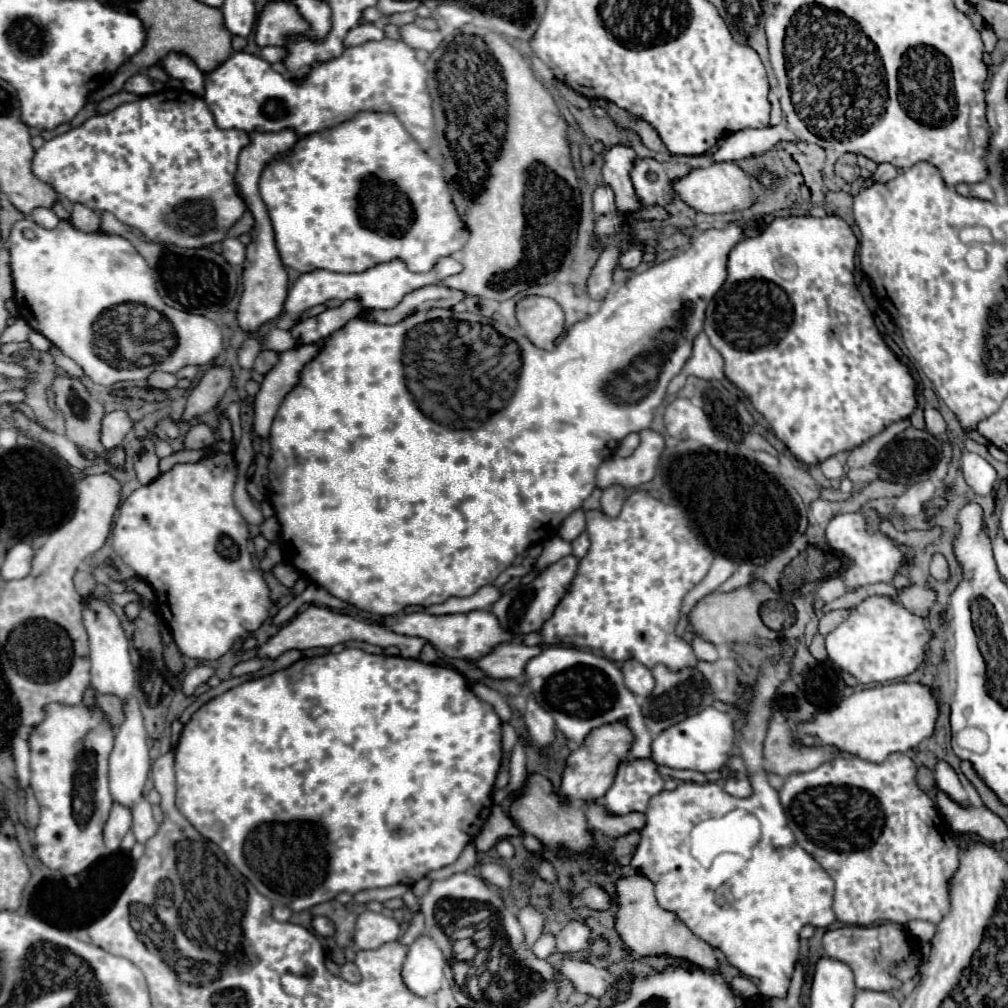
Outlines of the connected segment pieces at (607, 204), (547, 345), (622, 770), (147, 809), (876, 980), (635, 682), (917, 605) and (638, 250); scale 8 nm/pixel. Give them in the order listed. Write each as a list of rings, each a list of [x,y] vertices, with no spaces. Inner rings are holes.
[[[601,185],[593,193],[593,211],[595,215],[609,215],[615,211],[615,199],[613,191],[607,185]]]
[[[525,297],[517,303],[517,321],[519,327],[523,329],[523,333],[527,335],[527,339],[531,339],[531,343],[539,349],[547,349],[551,351],[551,347],[555,347],[555,339],[563,333],[563,309],[549,297]]]
[[[629,759],[619,765],[615,783],[601,801],[613,815],[627,815],[631,811],[645,813],[649,799],[663,791],[663,783],[651,759]]]
[[[143,797],[135,803],[133,807],[133,831],[135,831],[135,837],[139,843],[145,843],[149,841],[155,833],[157,833],[159,825],[155,823],[153,819],[153,813],[151,813],[151,803]]]
[[[883,923],[883,925],[873,925],[873,927],[851,925],[851,927],[841,927],[841,929],[829,929],[823,935],[823,949],[825,949],[825,955],[839,959],[851,967],[859,989],[891,991],[901,985],[889,973],[889,965],[905,959],[905,955],[907,955],[907,943],[905,943],[905,933],[903,933],[901,925]],[[875,939],[877,939],[877,947],[873,947],[873,943],[871,943]]]
[[[629,659],[629,661],[623,663],[621,671],[623,671],[623,677],[625,677],[625,685],[631,693],[641,695],[641,697],[651,695],[651,691],[655,687],[655,679],[645,665],[641,665],[635,659]]]
[[[909,585],[899,589],[899,593],[893,597],[899,605],[903,605],[907,611],[919,615],[919,617],[927,617],[929,607],[935,601],[935,591],[925,589],[923,585]]]
[[[635,245],[631,249],[627,249],[621,259],[619,259],[619,265],[621,269],[635,269],[639,263],[641,263],[641,257],[643,257],[643,245]]]

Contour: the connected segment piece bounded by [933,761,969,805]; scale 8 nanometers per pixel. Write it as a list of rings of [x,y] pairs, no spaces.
[[[937,761],[933,767],[933,775],[935,775],[935,783],[939,789],[943,789],[951,799],[955,799],[957,803],[969,805],[967,793],[957,777],[957,773],[951,769],[951,765],[947,761]]]

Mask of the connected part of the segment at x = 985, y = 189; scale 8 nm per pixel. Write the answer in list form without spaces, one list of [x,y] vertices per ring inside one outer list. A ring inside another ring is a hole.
[[[981,181],[981,183],[973,183],[973,185],[957,185],[957,193],[963,195],[963,197],[975,197],[975,199],[987,199],[987,201],[993,201],[995,195],[993,195],[993,189],[987,181]]]

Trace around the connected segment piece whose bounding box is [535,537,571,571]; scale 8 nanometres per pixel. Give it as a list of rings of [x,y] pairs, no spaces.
[[[551,537],[543,543],[543,553],[541,557],[535,561],[535,567],[539,571],[545,571],[551,563],[559,561],[563,555],[569,555],[571,553],[571,543],[561,539],[561,537]]]

